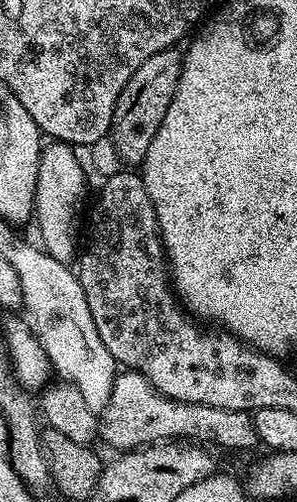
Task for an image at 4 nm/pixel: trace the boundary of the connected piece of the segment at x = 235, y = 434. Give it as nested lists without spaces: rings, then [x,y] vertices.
[[[127,370],[115,374],[112,397],[100,413],[98,433],[101,442],[115,447],[115,452],[118,453],[163,441],[197,441],[202,445],[215,443],[226,451],[250,451],[259,446],[251,412],[177,403],[160,394],[140,372]]]

